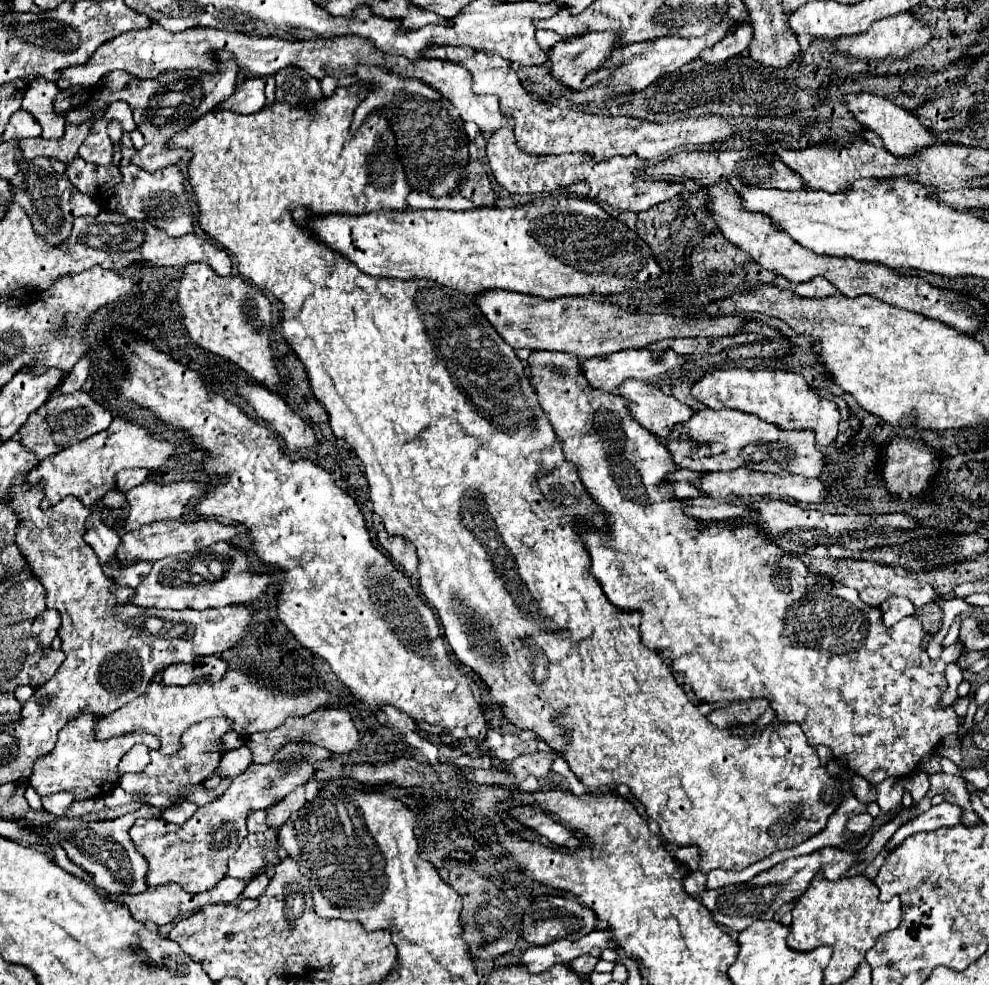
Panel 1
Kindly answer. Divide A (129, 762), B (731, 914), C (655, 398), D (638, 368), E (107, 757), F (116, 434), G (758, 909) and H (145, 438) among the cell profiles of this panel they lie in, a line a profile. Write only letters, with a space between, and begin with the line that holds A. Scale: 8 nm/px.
A
B G
C
D
E
F H

